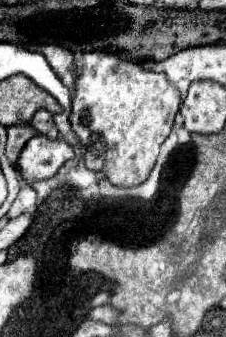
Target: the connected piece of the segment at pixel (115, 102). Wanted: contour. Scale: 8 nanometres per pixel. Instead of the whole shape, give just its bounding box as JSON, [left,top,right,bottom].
[70,54,182,186]

